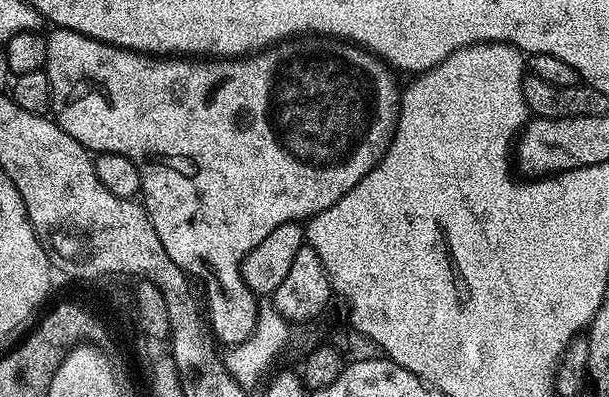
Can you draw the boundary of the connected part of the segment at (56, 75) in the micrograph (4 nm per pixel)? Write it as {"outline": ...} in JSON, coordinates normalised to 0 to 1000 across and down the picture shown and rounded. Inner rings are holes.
{"outline":[[[94,68],[87,73],[87,81],[79,81],[77,88],[77,144],[74,146],[71,176],[74,176],[77,194],[84,204],[84,234],[87,237],[84,280],[90,292],[90,307],[117,345],[123,345],[123,355],[136,363],[148,385],[164,385],[169,380],[176,385],[195,385],[202,395],[213,401],[222,416],[222,426],[232,448],[230,489],[233,494],[238,491],[238,501],[235,499],[238,534],[248,547],[248,567],[255,567],[255,587],[261,587],[261,607],[268,607],[268,627],[274,627],[274,647],[281,647],[281,657],[287,657],[287,668],[294,668],[305,688],[317,698],[322,698],[328,688],[330,662],[338,662],[356,690],[358,708],[369,723],[379,720],[383,703],[386,713],[386,695],[396,680],[396,660],[402,652],[402,640],[412,627],[419,627],[419,617],[425,617],[425,607],[432,607],[432,597],[438,597],[438,587],[445,587],[445,577],[458,577],[458,567],[465,567],[466,562],[506,557],[530,526],[550,516],[550,506],[557,506],[557,496],[563,496],[563,486],[570,486],[578,471],[589,466],[589,456],[596,456],[596,446],[603,446],[603,436],[609,436],[609,426],[616,426],[616,416],[635,385],[635,375],[642,365],[645,338],[652,322],[652,297],[658,285],[660,222],[657,217],[652,219],[650,194],[654,196],[654,191],[642,176],[639,159],[632,149],[621,144],[609,126],[593,139],[593,128],[585,128],[585,123],[575,123],[573,118],[560,118],[560,108],[498,103],[496,108],[475,108],[475,118],[461,118],[458,111],[452,111],[429,123],[420,134],[404,136],[401,144],[259,144],[251,134],[210,128],[207,118],[190,118],[181,108],[171,108],[161,98],[143,93],[128,78],[118,78],[108,68]]]}

